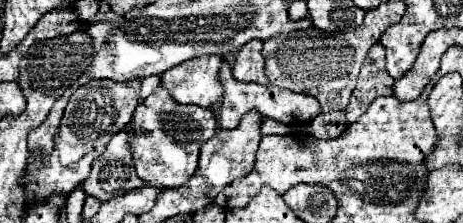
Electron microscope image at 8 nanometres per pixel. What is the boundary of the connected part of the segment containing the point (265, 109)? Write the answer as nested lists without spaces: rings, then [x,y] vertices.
[[[223,61],[221,69],[219,69],[219,81],[223,85],[223,101],[221,101],[221,117],[219,117],[221,129],[235,129],[247,111],[259,111],[261,115],[275,119],[279,123],[285,123],[285,125],[309,123],[321,113],[319,103],[315,103],[315,99],[311,99],[311,95],[297,95],[297,93],[291,93],[285,89],[277,89],[273,85],[267,87],[256,83],[235,81],[232,67],[227,61]]]

